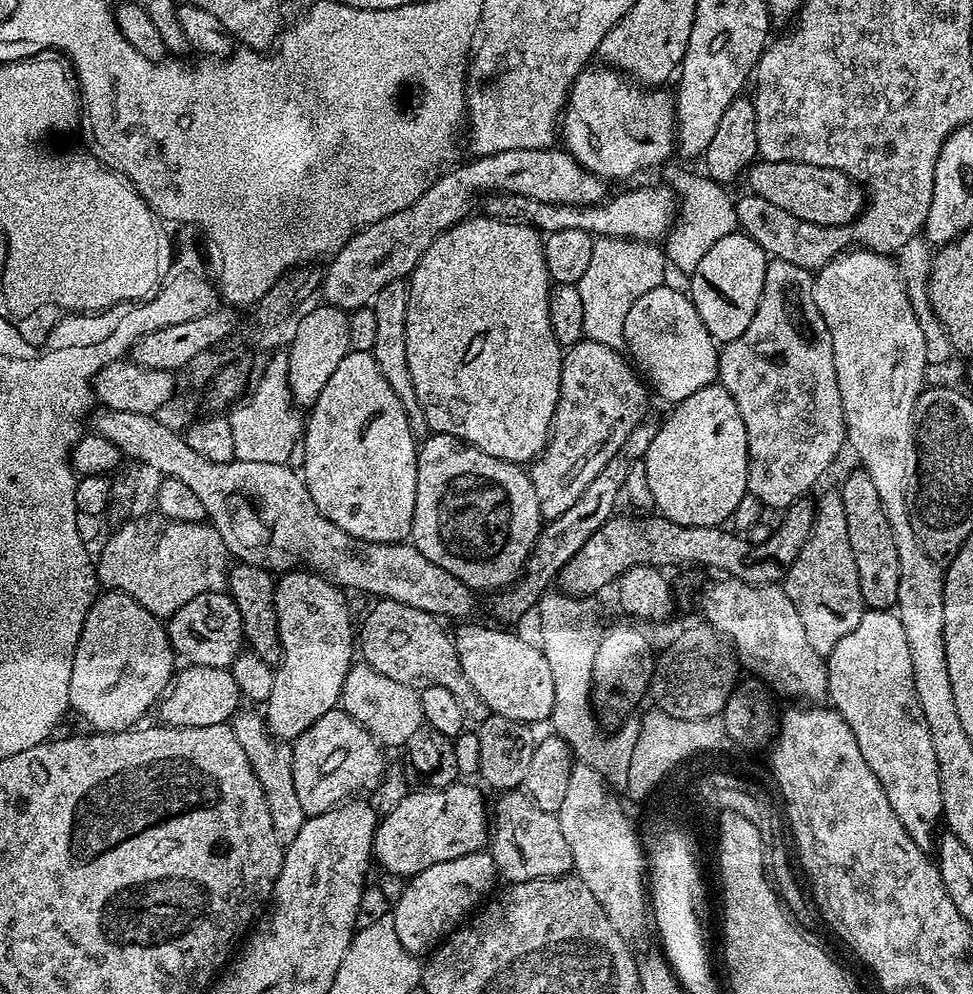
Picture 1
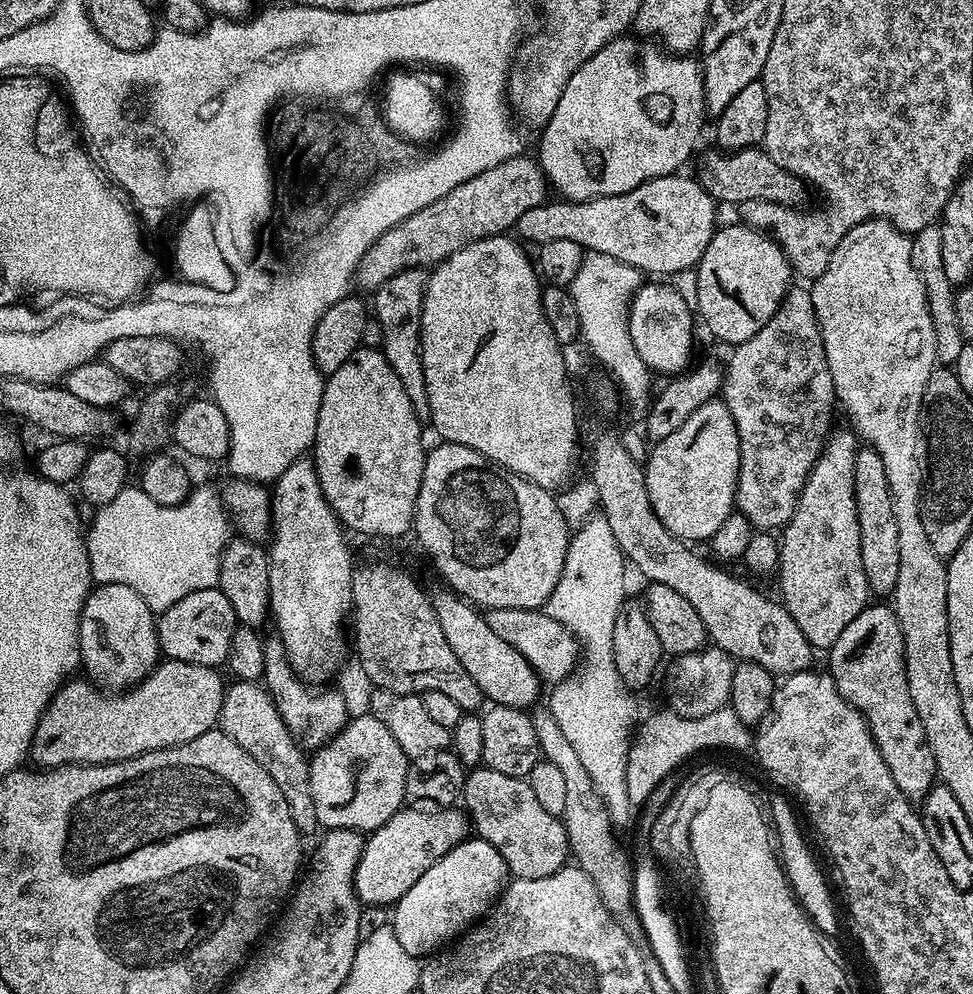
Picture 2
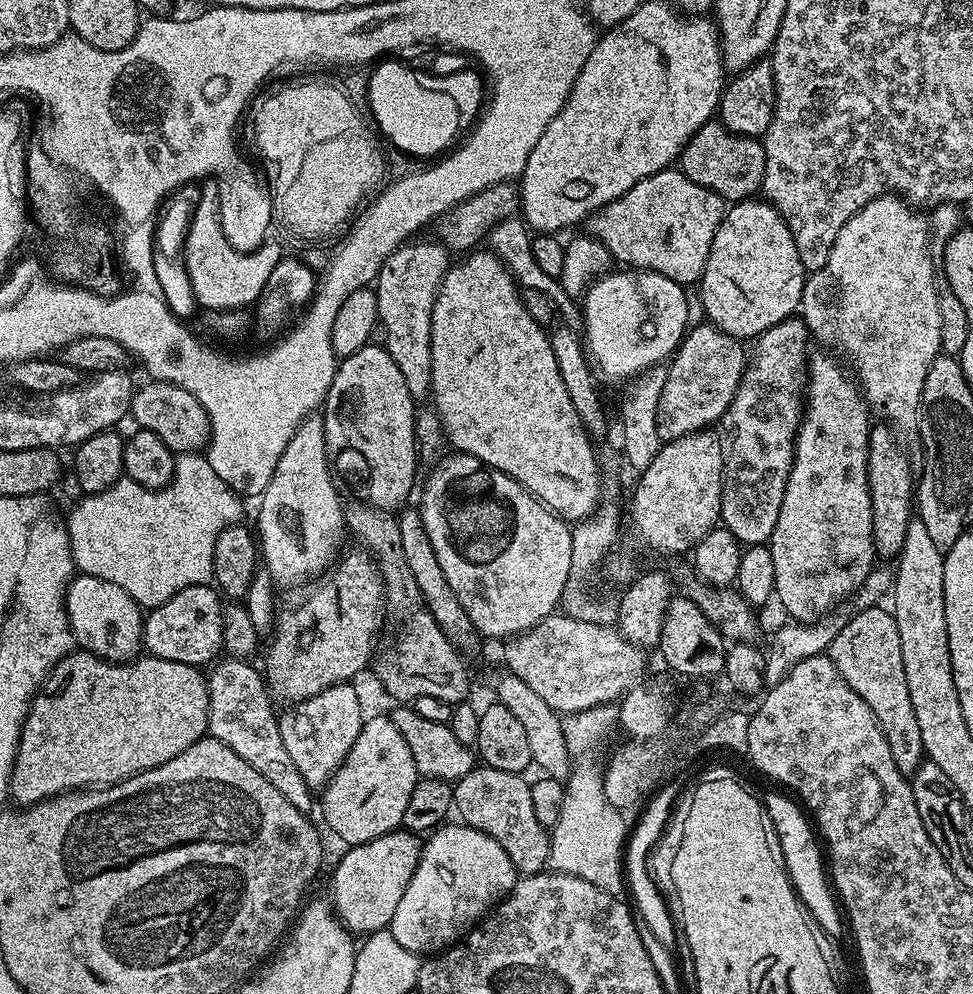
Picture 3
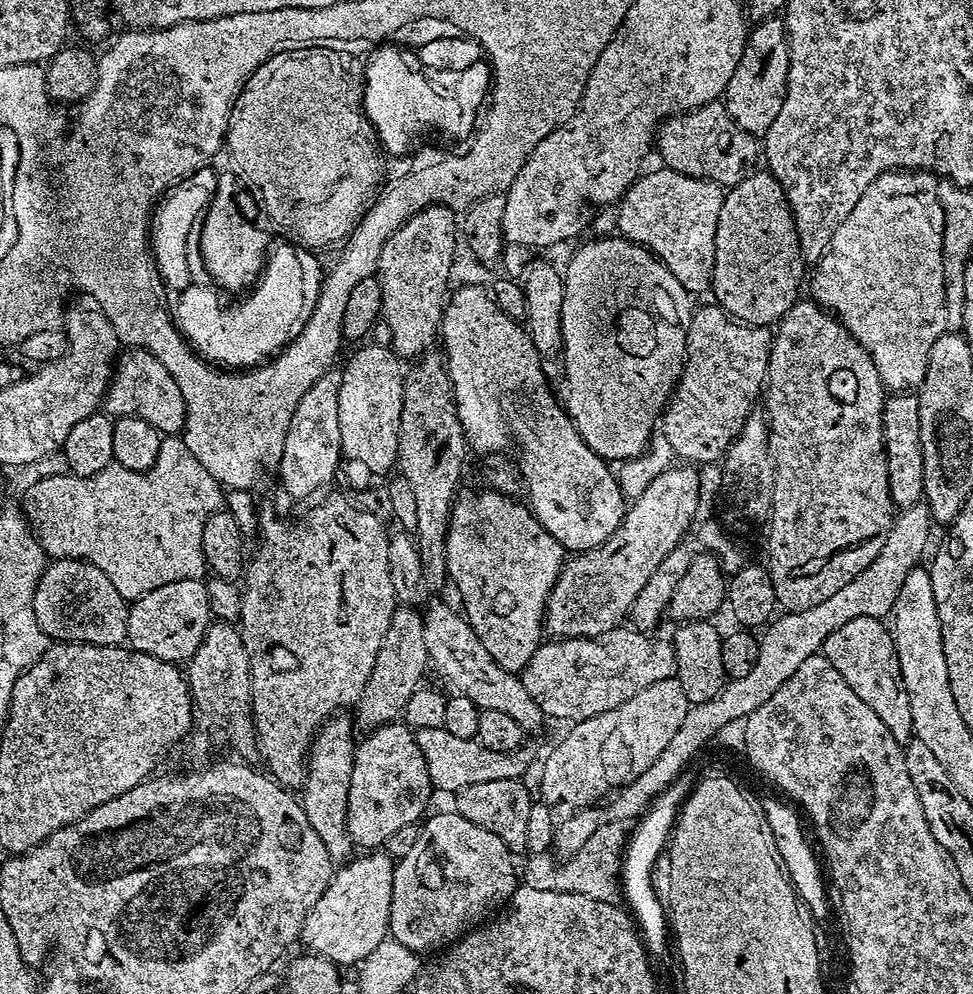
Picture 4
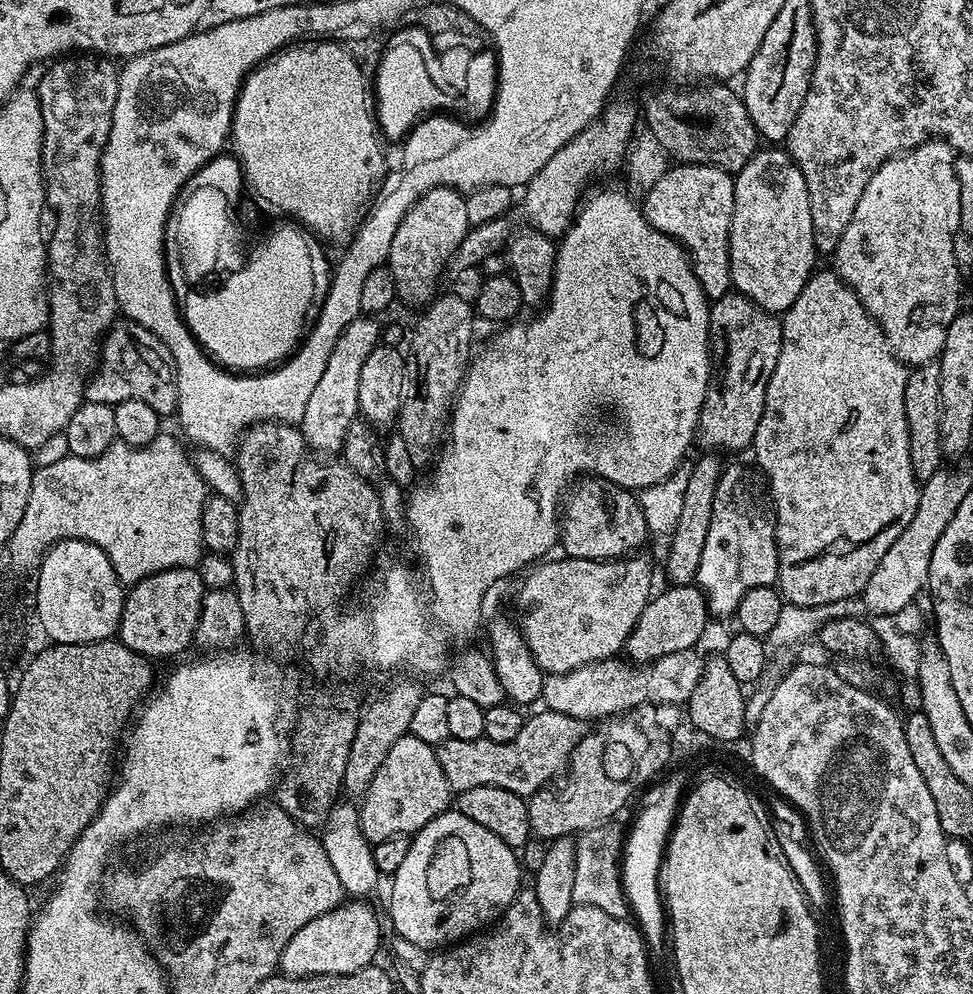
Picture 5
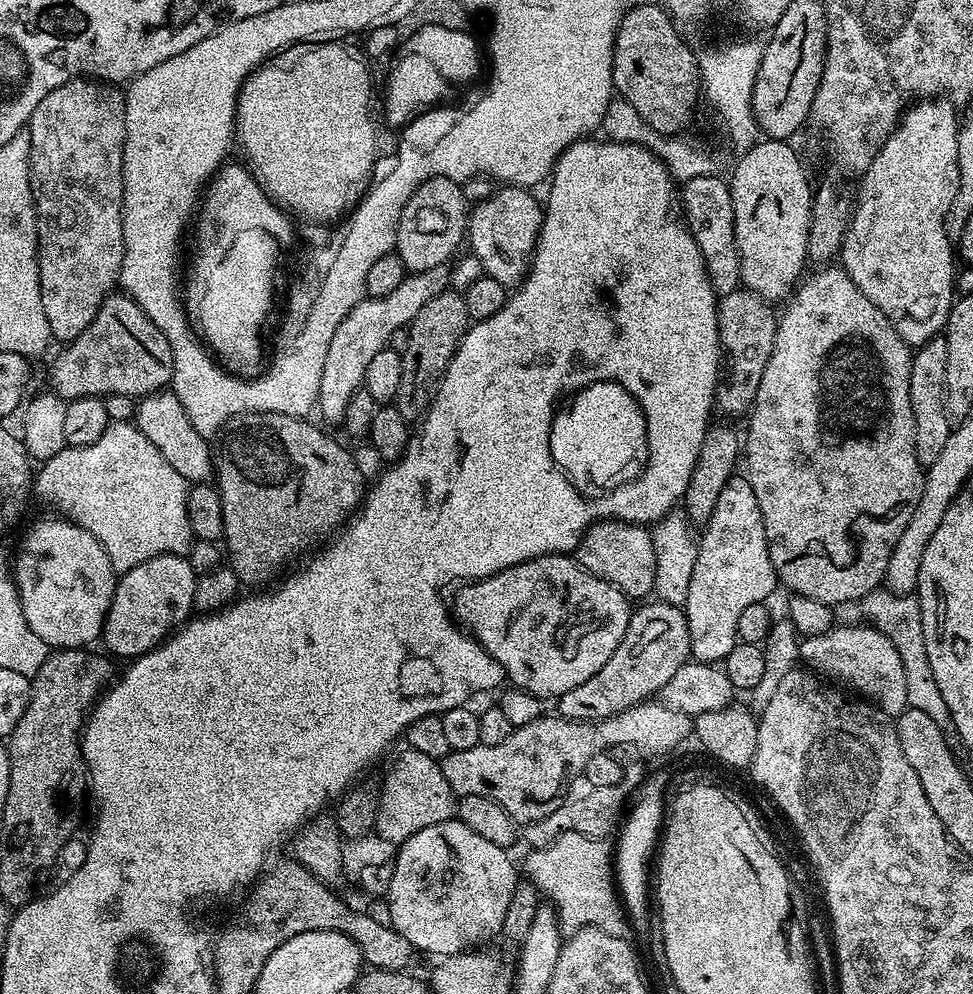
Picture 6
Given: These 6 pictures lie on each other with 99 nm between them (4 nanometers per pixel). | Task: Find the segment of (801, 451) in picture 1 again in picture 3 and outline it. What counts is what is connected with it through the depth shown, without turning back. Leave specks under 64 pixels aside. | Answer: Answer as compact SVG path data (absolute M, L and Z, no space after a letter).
M800 318L778 322L761 336L755 337L753 344L756 345L750 348L742 382L738 382L738 390L722 421L726 447L719 523L728 528L730 534L734 534L734 538L744 546L768 544L774 534L774 526L778 526L778 510L782 510L782 494L786 492L786 482L792 469L792 455L796 449L796 434L800 431L800 418L806 403L806 396L802 391L802 369L809 351L808 340L810 344L808 327Z

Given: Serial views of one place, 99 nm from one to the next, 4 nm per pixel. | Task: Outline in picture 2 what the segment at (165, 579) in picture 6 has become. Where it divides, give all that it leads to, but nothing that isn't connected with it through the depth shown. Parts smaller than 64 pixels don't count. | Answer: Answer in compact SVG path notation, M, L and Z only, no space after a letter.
M215 587L194 590L194 594L186 594L182 602L174 602L174 606L159 613L156 637L160 639L160 651L167 659L216 668L227 661L231 638L237 627L230 598Z

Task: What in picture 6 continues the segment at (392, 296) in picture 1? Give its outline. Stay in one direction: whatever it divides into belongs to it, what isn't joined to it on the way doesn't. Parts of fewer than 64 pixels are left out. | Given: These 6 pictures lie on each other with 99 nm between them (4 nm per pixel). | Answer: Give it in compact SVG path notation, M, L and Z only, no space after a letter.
M439 176L422 182L410 202L406 202L396 231L394 252L405 269L413 274L425 272L439 264L448 264L457 255L456 247L465 243L469 212L469 205L457 181Z

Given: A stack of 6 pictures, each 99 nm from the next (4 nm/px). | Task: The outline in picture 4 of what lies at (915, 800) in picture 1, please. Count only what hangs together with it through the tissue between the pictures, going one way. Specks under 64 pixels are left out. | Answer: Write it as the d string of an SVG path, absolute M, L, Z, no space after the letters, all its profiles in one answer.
M879 616L853 618L846 626L839 627L825 640L822 654L846 678L846 686L886 722L886 730L894 734L901 746L913 739L913 728L910 712L910 696L903 684L902 667L899 666L893 629Z

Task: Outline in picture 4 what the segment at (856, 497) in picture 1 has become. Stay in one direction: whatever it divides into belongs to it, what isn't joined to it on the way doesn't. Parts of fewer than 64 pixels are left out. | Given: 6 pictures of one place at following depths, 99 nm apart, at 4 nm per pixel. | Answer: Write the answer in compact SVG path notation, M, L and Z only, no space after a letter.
M898 392L889 395L884 401L882 426L884 449L888 455L888 481L892 503L900 510L921 503L924 499L924 462L919 406L920 397L912 392Z

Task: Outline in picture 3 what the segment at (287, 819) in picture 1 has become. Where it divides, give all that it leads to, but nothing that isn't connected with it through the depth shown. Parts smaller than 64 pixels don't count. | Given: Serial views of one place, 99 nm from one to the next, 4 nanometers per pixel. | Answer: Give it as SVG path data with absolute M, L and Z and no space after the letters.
M217 659L211 665L212 673L209 671L206 676L208 732L230 746L234 754L250 762L250 766L254 766L254 770L258 770L258 774L262 774L262 778L266 778L266 782L270 782L270 786L274 786L274 790L278 790L278 794L282 794L282 798L286 798L290 806L294 806L299 812L311 813L311 808L314 808L313 789L309 788L302 774L298 772L298 767L294 766L294 761L282 742L278 714L272 710L274 702L261 669L257 665L255 668L247 659L224 659Z

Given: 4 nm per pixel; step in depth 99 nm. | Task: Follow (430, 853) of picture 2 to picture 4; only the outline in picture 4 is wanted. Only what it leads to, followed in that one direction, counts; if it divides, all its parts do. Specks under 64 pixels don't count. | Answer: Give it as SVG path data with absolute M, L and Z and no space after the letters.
M368 850L360 855L364 856L349 859L333 871L331 882L322 898L314 902L314 910L306 914L306 922L300 931L300 940L308 947L305 949L335 961L338 966L359 965L374 946L390 936L388 923L396 864L384 850Z

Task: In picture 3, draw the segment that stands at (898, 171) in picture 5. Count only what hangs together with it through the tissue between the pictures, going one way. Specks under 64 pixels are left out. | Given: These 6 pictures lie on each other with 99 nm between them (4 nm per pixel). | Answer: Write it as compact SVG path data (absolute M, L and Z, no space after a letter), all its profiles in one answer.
M891 194L879 196L862 206L858 214L838 230L838 238L834 238L826 266L805 279L798 309L815 343L817 340L820 343L817 345L839 354L850 365L868 403L869 413L901 437L917 435L920 395L926 382L926 370L930 370L930 362L941 355L936 294L938 272L932 267L929 221L907 200Z

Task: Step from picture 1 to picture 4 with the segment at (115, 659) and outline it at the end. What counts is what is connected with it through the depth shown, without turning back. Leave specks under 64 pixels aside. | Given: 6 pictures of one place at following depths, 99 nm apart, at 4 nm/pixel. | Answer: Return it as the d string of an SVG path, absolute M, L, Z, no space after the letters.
M56 558L45 567L36 587L34 610L49 638L67 638L81 644L123 645L128 638L129 601L114 590L114 582L84 560Z

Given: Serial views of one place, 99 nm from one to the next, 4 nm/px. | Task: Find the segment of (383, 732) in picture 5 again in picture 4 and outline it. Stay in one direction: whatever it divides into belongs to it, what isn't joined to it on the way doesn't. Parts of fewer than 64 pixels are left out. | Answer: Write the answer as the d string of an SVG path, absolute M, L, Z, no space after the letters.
M397 605L382 646L379 647L371 678L367 680L363 694L355 705L357 725L364 727L364 730L371 730L397 719L410 695L421 685L421 678L429 664L423 613L411 605Z

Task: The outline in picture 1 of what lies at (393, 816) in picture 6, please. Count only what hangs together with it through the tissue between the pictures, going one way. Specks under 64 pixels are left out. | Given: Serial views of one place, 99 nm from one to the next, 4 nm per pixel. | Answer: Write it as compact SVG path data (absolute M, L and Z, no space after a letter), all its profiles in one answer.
M333 710L322 714L322 718L318 718L318 722L311 724L297 740L291 741L294 790L298 794L298 802L302 802L304 813L308 816L316 816L330 810L343 797L340 796L343 792L348 792L355 785L361 784L361 778L350 769L344 768L344 764L368 764L369 778L373 782L379 781L385 771L386 763L384 764L383 758L380 757L380 748L375 743L379 744L372 733L367 732L349 712L343 710Z

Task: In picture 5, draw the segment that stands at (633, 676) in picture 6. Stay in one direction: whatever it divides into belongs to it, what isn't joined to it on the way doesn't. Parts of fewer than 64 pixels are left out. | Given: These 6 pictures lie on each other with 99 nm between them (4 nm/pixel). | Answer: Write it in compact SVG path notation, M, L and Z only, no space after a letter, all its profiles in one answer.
M677 584L665 587L665 592L653 595L636 623L636 629L628 636L627 659L643 666L666 654L678 654L687 648L695 649L710 618L706 597L699 587Z

